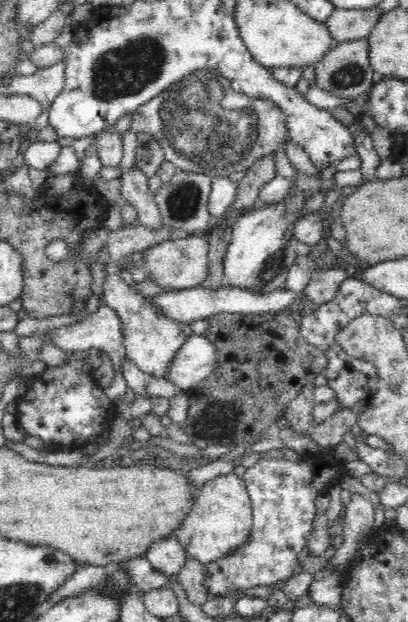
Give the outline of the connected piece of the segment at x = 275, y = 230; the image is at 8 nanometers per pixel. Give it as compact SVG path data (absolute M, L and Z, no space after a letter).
M298 174L296 188L293 188L292 196L284 198L278 206L258 205L253 212L238 216L232 223L232 238L226 246L226 254L222 256L223 282L228 287L248 289L252 293L265 295L272 291L282 289L290 266L296 258L296 249L286 252L290 246L290 240L284 238L284 230L288 230L288 224L294 224L298 218L298 210L306 204L306 196L314 194L320 188L320 178Z

